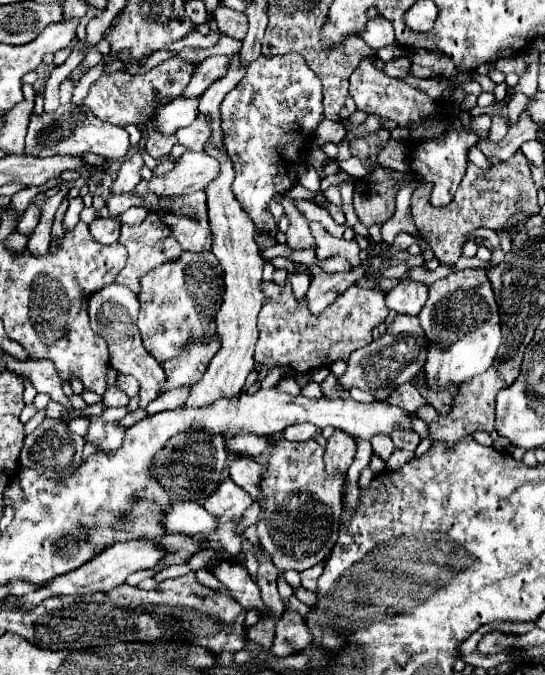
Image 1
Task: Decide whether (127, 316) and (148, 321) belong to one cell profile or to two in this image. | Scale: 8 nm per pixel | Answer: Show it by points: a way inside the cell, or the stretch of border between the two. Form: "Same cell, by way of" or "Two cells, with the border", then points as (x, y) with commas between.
Two cells, with the border (138, 295), (140, 311), (137, 325), (141, 332), (142, 344), (146, 347), (146, 352), (149, 352), (150, 356), (157, 360)

